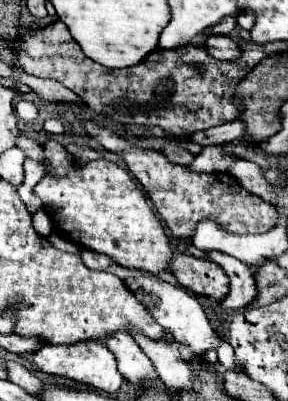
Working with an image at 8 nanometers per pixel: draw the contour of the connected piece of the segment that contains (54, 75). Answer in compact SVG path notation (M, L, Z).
M228 16L208 31L196 35L184 47L170 51L156 49L142 63L128 69L108 69L88 59L62 21L52 23L46 29L24 31L20 35L16 55L26 73L60 81L70 91L74 91L86 105L98 103L92 105L92 109L106 113L118 123L160 127L168 135L190 137L196 131L234 121L240 111L234 103L234 91L238 81L242 81L248 71L252 71L252 67L256 67L262 59L272 55L266 51L264 45L258 45L254 41L238 41L238 59L214 61L212 57L208 57L204 43L206 35L228 35L236 24L236 16Z

